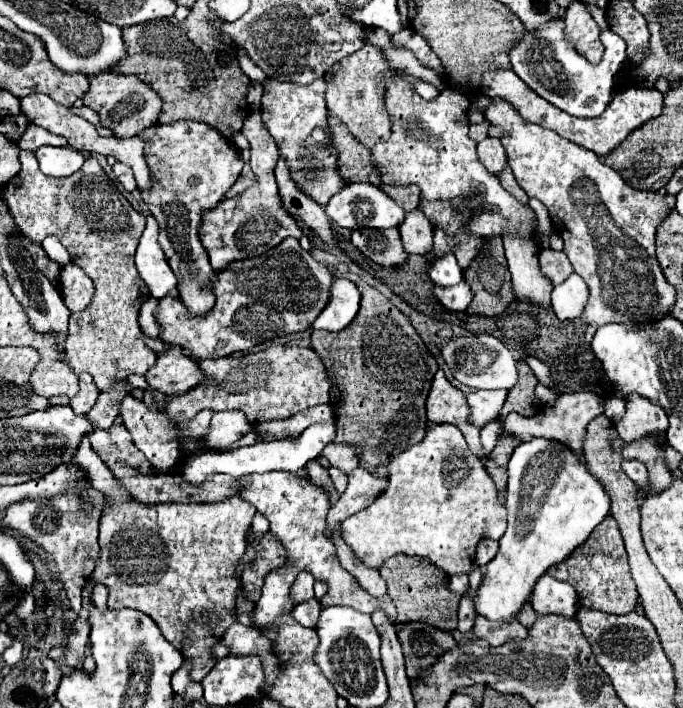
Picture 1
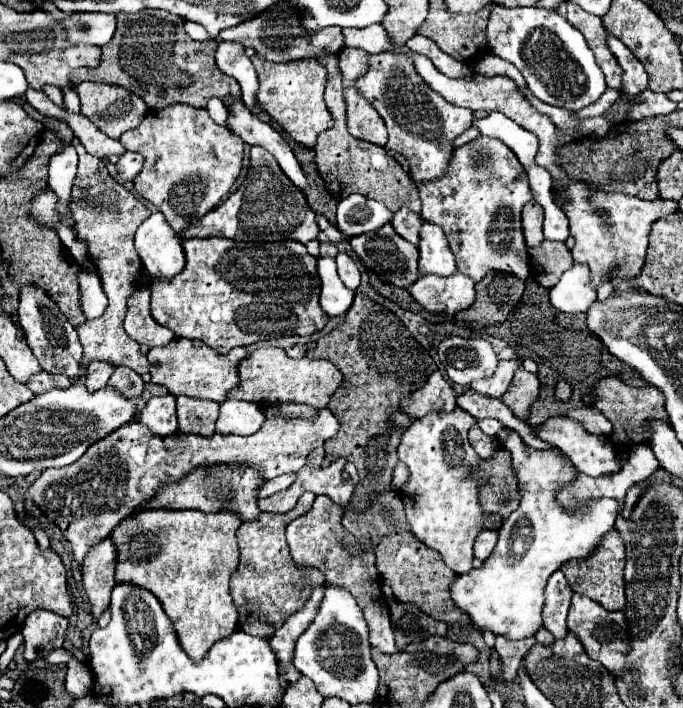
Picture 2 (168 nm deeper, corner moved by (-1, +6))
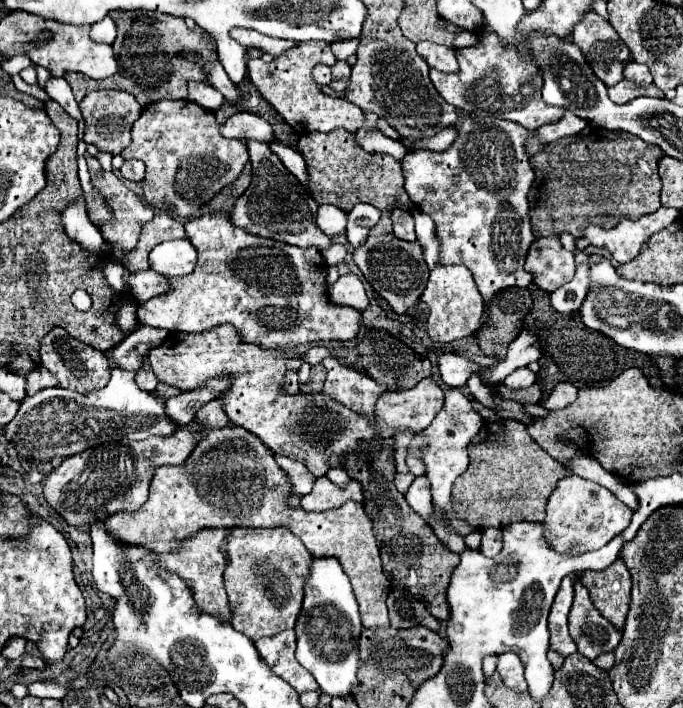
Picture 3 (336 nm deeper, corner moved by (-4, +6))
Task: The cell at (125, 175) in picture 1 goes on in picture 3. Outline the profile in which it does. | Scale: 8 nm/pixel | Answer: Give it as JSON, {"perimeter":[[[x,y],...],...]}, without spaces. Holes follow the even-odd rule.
{"perimeter":[[[126,160],[120,168],[120,174],[126,178],[126,180],[132,180],[132,182],[140,182],[144,178],[144,170],[146,170],[146,164],[142,160]]]}

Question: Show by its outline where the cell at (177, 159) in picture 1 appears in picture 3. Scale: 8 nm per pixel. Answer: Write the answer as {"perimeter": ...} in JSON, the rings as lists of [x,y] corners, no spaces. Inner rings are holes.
{"perimeter":[[[160,100],[160,102],[154,102],[152,106],[146,106],[146,108],[142,110],[142,116],[134,122],[134,126],[132,126],[132,144],[122,150],[122,158],[140,158],[140,160],[146,164],[146,176],[144,176],[144,180],[142,180],[142,186],[144,186],[144,200],[146,200],[150,206],[154,206],[154,208],[156,208],[156,206],[158,206],[158,208],[162,208],[162,206],[204,206],[204,204],[210,202],[222,188],[226,188],[226,186],[230,186],[230,184],[234,184],[234,182],[238,180],[242,168],[244,168],[246,162],[248,162],[248,150],[246,150],[246,142],[244,142],[244,140],[228,140],[228,138],[224,138],[224,136],[220,134],[220,124],[216,122],[216,118],[214,118],[214,114],[212,114],[210,110],[198,106],[198,104],[190,102],[190,100]]]}

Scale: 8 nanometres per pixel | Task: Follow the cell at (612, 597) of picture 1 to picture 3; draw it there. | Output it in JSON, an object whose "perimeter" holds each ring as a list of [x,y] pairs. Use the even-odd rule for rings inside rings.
{"perimeter":[[[622,558],[604,570],[584,570],[578,580],[588,588],[590,598],[600,614],[614,622],[616,628],[624,626],[630,604],[630,572]]]}

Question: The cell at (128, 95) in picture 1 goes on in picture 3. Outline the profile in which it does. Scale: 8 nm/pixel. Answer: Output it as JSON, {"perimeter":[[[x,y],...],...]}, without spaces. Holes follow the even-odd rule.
{"perimeter":[[[122,90],[90,92],[80,102],[80,110],[82,110],[84,122],[86,122],[84,142],[94,144],[98,150],[108,150],[112,154],[120,154],[130,144],[130,128],[142,114],[142,106],[136,102],[136,98]]]}

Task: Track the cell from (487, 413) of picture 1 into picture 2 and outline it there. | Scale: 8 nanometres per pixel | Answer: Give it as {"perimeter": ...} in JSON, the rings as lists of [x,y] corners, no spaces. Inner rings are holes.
{"perimeter":[[[517,358],[515,360],[501,360],[491,378],[471,382],[471,388],[479,394],[485,394],[491,398],[501,398],[505,394],[505,390],[509,388],[511,378],[519,366],[521,366],[521,360],[517,360]]]}

